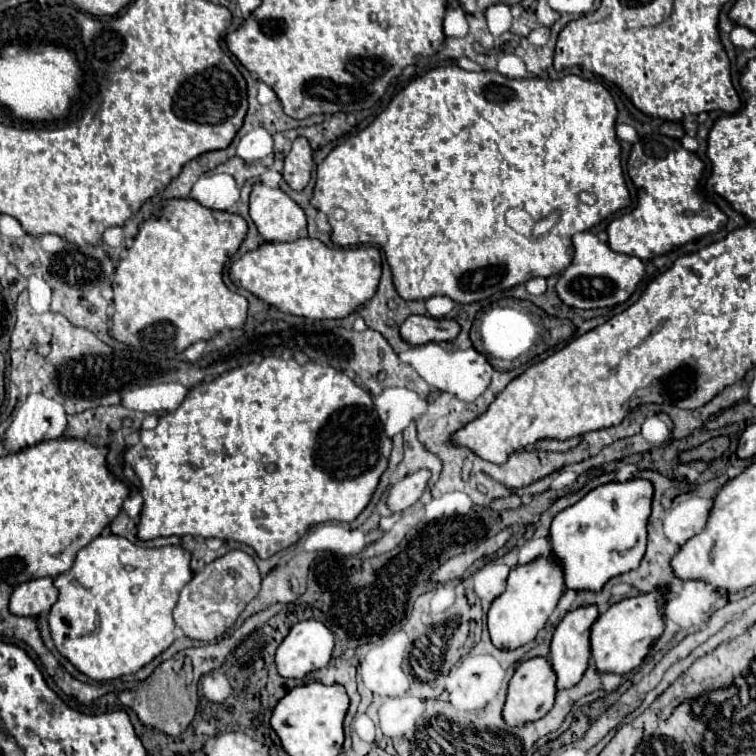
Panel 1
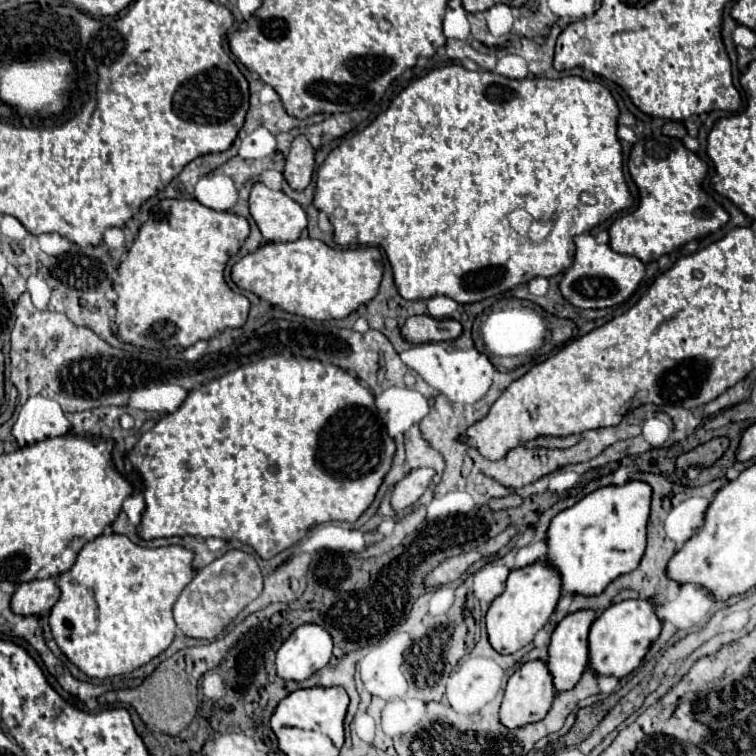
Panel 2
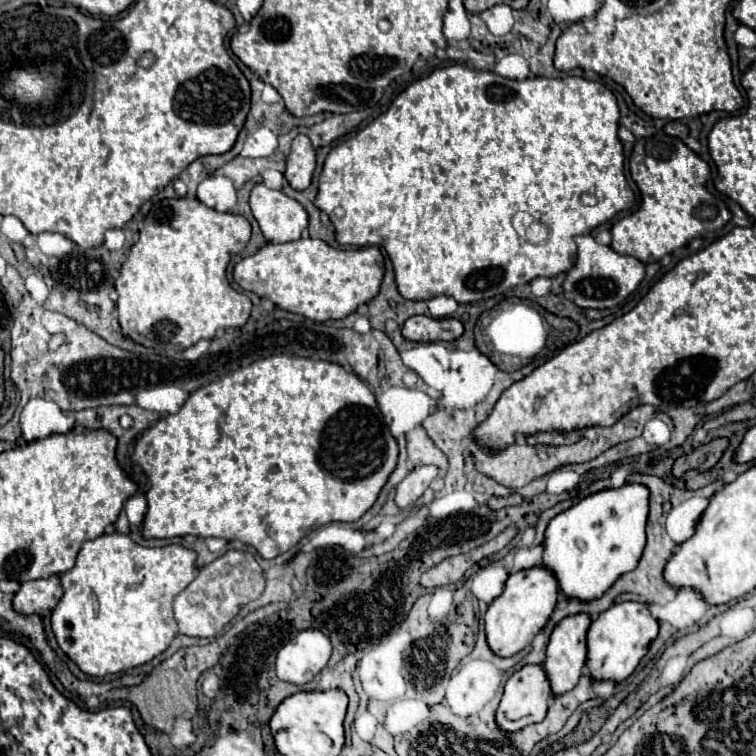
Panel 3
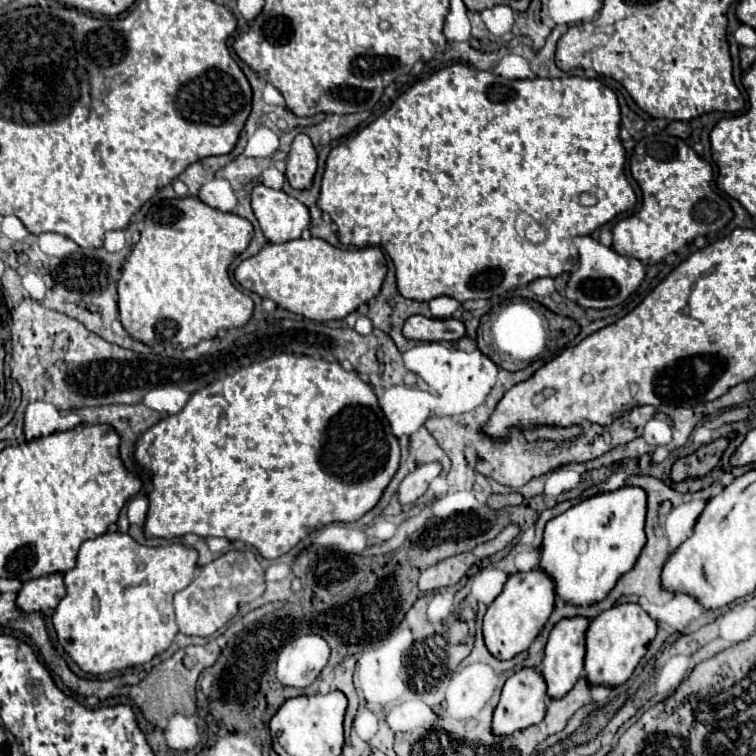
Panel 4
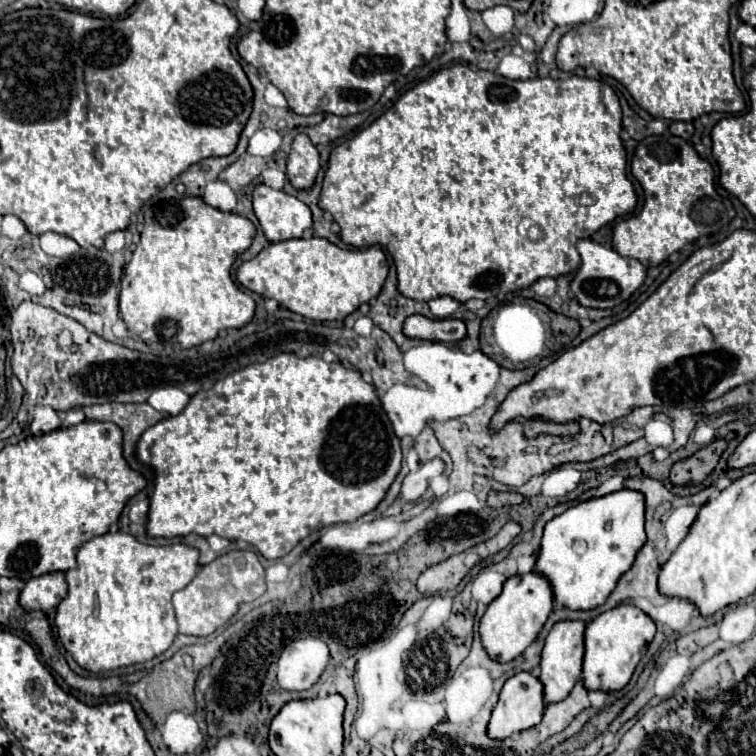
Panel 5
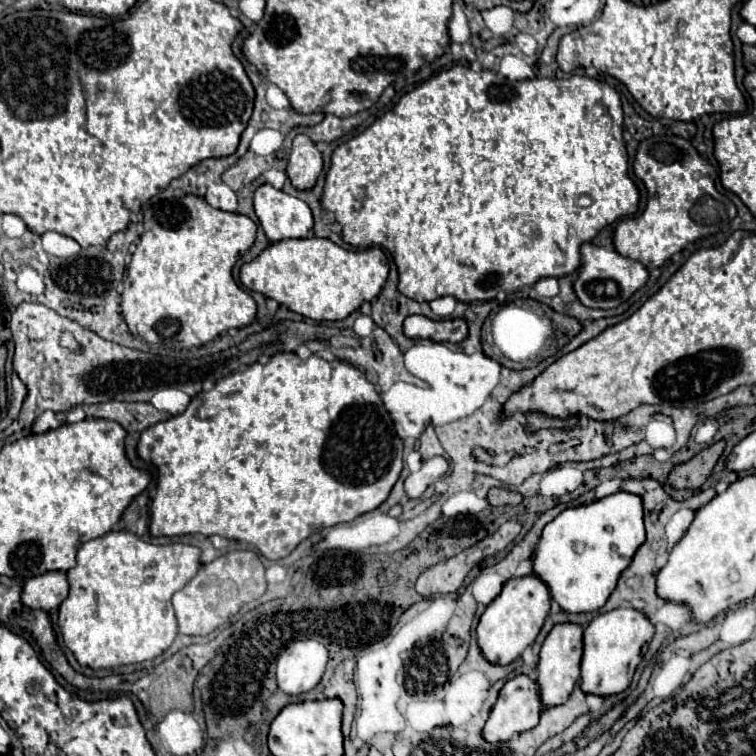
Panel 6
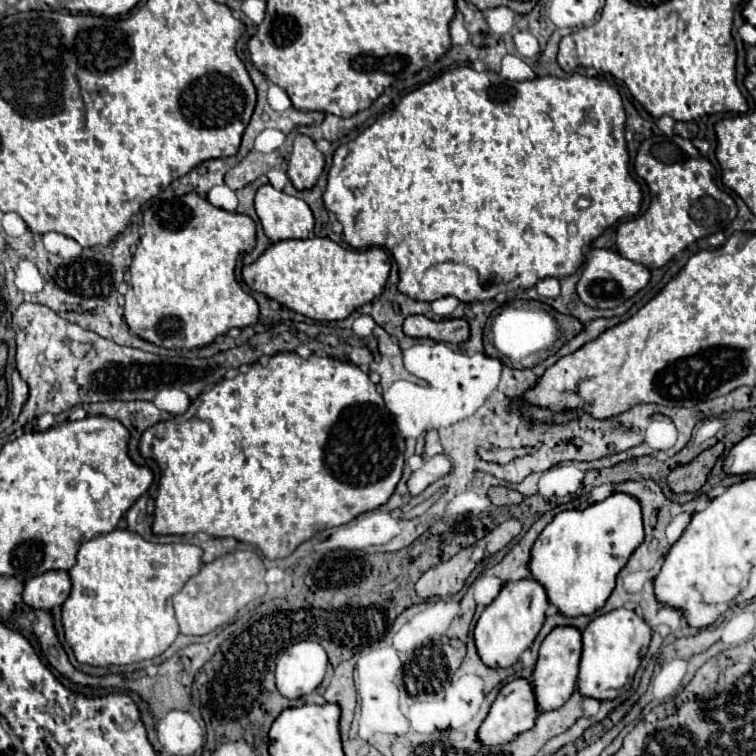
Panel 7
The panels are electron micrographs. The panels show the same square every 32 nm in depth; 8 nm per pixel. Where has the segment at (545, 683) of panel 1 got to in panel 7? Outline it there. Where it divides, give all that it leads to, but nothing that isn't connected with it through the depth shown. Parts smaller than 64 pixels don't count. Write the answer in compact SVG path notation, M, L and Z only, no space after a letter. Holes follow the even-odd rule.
M524 678L512 680L500 690L490 706L486 720L478 728L478 740L484 746L508 744L516 734L530 730L536 716L532 684Z

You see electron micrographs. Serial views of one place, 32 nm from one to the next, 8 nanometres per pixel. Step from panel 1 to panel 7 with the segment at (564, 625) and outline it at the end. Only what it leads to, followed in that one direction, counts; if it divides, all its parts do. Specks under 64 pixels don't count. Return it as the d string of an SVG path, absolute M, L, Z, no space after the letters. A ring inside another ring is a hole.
M564 626L564 628L554 628L542 642L540 652L538 652L538 662L534 668L532 676L532 688L536 692L536 710L538 712L550 712L560 708L568 696L576 690L576 680L578 680L578 662L582 654L582 636L580 630Z

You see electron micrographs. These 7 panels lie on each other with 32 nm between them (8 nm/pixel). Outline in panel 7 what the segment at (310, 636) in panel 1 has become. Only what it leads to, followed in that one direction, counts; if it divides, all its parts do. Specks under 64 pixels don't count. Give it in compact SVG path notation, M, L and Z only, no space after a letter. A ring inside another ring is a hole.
M316 642L292 644L276 664L276 688L294 700L316 690L326 672L326 652Z

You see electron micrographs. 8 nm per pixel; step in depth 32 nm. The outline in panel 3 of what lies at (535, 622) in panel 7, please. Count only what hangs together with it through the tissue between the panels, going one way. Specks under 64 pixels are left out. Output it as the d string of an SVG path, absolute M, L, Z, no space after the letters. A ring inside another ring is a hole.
M536 566L510 574L504 592L488 606L488 612L484 616L484 632L490 650L500 658L508 658L530 646L534 636L548 622L556 606L556 598L558 598L558 582L546 568Z

